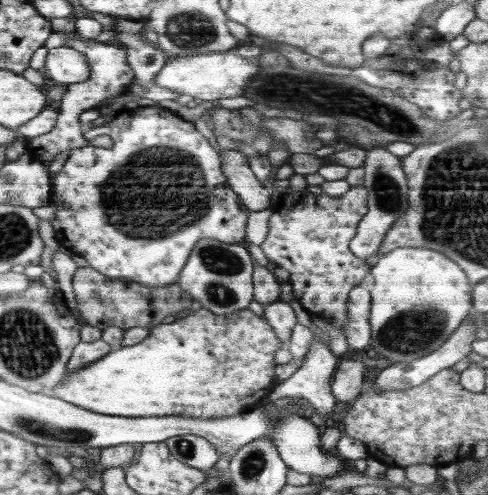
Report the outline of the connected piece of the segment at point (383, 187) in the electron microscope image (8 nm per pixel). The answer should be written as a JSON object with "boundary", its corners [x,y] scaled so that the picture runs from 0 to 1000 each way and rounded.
{"boundary":[[[768,291],[752,305],[752,319],[742,339],[748,349],[742,374],[752,388],[752,428],[734,451],[732,469],[715,489],[715,503],[738,525],[756,525],[766,523],[762,517],[770,517],[770,509],[779,505],[779,493],[795,473],[795,465],[801,465],[803,453],[834,428],[838,380],[822,321],[799,313],[791,295],[783,291]]]}

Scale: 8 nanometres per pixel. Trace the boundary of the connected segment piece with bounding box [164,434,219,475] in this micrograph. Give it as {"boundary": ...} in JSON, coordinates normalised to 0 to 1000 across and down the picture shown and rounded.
{"boundary":[[[373,877],[373,881],[344,885],[336,893],[361,929],[375,931],[385,941],[408,945],[422,960],[449,927],[441,901],[414,881]]]}

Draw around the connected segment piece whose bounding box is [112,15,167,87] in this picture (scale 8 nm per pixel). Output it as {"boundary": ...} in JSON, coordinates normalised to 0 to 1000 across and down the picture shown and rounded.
{"boundary":[[[236,32],[242,69],[232,85],[258,99],[258,127],[270,135],[279,162],[297,176],[316,170],[316,158],[340,125],[338,107],[293,73],[299,40]]]}

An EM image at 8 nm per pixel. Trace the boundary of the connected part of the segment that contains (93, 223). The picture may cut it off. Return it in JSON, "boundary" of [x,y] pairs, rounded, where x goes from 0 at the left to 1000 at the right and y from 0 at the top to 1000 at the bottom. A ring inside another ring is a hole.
{"boundary":[[[303,214],[303,218],[283,216],[270,222],[254,220],[244,230],[238,230],[227,244],[207,255],[197,255],[197,259],[176,257],[170,267],[170,279],[180,287],[193,283],[199,275],[225,275],[230,299],[197,299],[197,295],[180,291],[170,299],[150,301],[143,307],[143,315],[139,315],[139,323],[135,323],[135,331],[127,335],[127,343],[115,352],[115,358],[105,368],[109,390],[129,410],[139,414],[135,424],[127,422],[119,426],[113,442],[102,446],[115,471],[113,481],[119,485],[121,497],[131,497],[135,505],[143,505],[148,515],[160,513],[160,517],[168,517],[172,525],[180,527],[180,541],[197,545],[225,564],[256,564],[299,578],[340,578],[365,570],[361,562],[367,562],[369,549],[377,543],[393,501],[398,501],[406,485],[434,481],[459,489],[459,493],[484,493],[500,485],[508,438],[492,422],[494,412],[490,410],[488,396],[469,384],[471,376],[465,360],[459,358],[449,309],[402,263],[393,246],[373,240],[365,230],[340,222],[340,218],[324,218],[324,214]],[[443,380],[467,384],[453,404],[447,396],[439,396]]]}

